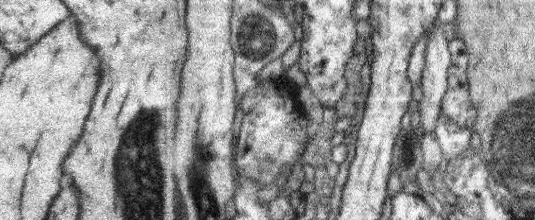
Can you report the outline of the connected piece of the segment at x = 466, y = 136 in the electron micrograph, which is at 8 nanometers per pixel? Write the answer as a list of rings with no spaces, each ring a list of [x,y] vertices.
[[[442,113],[437,133],[448,160],[458,159],[464,155],[466,149],[472,149],[474,132],[474,128],[467,128],[448,117],[448,113]]]

